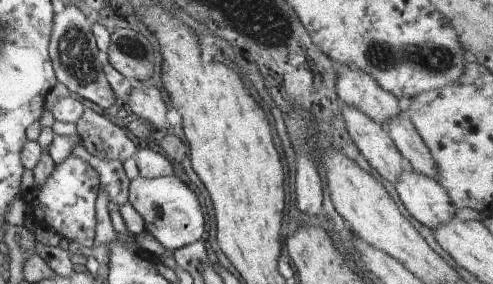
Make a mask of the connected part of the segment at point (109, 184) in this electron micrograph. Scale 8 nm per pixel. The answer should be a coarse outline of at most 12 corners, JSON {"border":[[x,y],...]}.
{"border":[[81,143],[72,154],[99,173],[100,191],[119,206],[128,202],[131,180],[121,161],[99,160]]}

